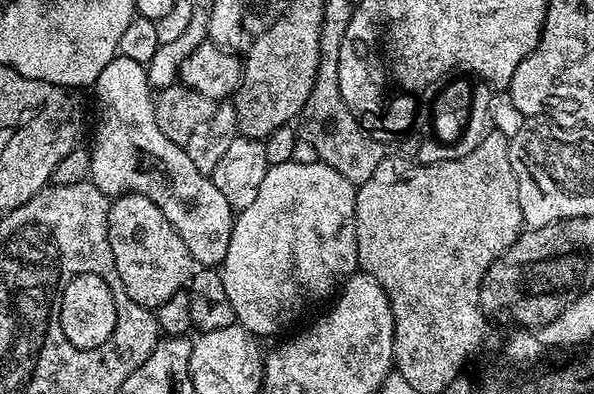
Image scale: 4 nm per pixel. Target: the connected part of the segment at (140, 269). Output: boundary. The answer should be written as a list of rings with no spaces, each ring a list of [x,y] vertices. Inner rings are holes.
[[[130,193],[112,201],[109,241],[111,254],[117,263],[117,275],[135,303],[156,310],[190,283],[195,268],[193,255],[187,250],[183,238],[179,238],[175,226],[167,222],[163,210],[159,210],[151,198]]]

